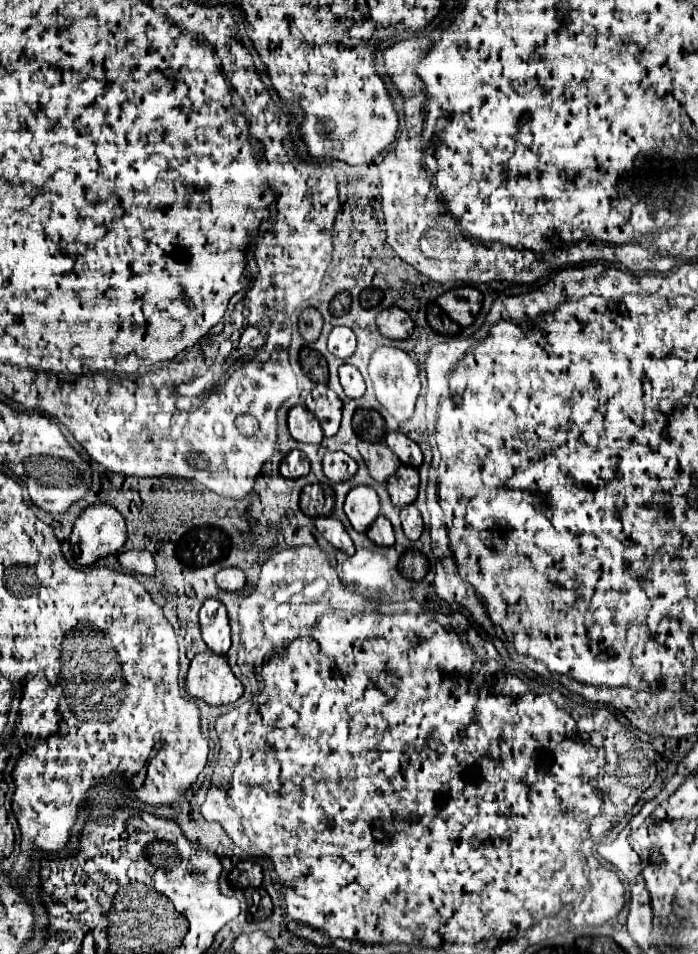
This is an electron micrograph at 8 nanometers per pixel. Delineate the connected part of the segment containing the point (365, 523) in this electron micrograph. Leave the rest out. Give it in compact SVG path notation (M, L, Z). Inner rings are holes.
M353 487L345 497L345 513L357 531L367 531L379 515L379 495L373 487Z

